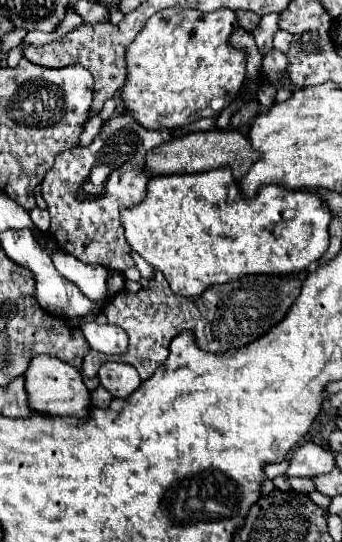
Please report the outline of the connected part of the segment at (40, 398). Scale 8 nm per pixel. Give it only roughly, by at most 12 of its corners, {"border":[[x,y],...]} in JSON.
{"border":[[32,358],[24,372],[30,408],[86,416],[90,392],[74,366]]}

